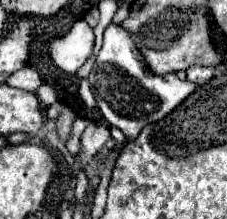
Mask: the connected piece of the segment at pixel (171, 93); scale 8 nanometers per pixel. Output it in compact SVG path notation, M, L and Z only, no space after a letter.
M110 23L104 31L104 45L90 71L90 87L104 119L118 127L126 139L134 139L144 125L164 119L180 101L196 91L196 85L180 81L176 75L154 75L138 53L130 31L118 23Z

